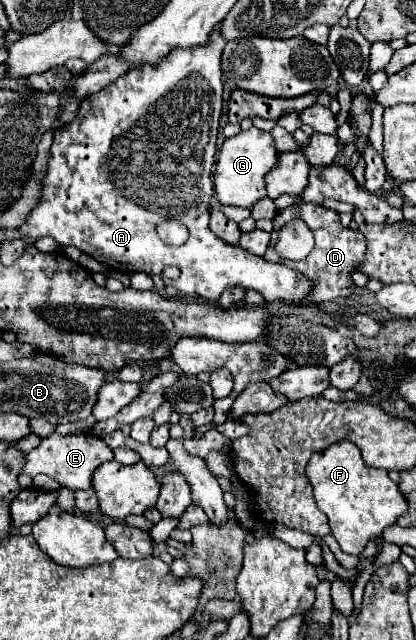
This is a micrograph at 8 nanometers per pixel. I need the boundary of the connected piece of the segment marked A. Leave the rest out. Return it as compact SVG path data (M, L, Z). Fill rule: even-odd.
M218 26L210 38L206 48L176 50L154 68L138 68L116 78L102 92L84 98L72 122L54 128L48 166L40 180L40 200L18 226L18 232L22 240L50 236L60 246L74 246L110 270L124 274L144 272L148 276L162 276L166 266L176 266L180 276L176 280L166 278L164 284L174 286L182 294L200 296L210 304L216 304L224 290L240 286L242 290L256 290L268 304L312 306L310 296L314 282L310 278L280 262L268 262L262 256L246 252L244 248L238 248L238 244L226 244L208 226L214 196L212 174L216 164L216 134L222 114L220 54L224 40ZM166 218L176 218L188 228L188 240L178 248L168 246L156 234L158 224Z

